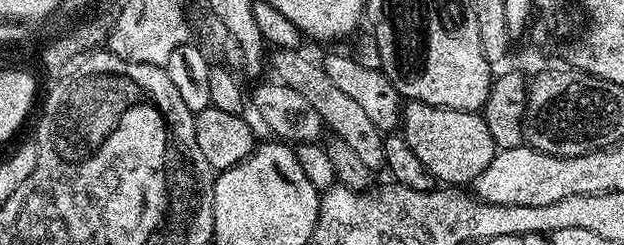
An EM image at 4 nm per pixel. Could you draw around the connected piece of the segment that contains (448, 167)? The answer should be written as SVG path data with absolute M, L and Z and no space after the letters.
M406 101L399 123L399 133L405 143L423 160L423 168L432 174L438 183L461 188L469 182L476 183L497 155L498 148L493 143L491 128L487 128L484 117L472 110L452 110L442 106L432 106L426 102Z

